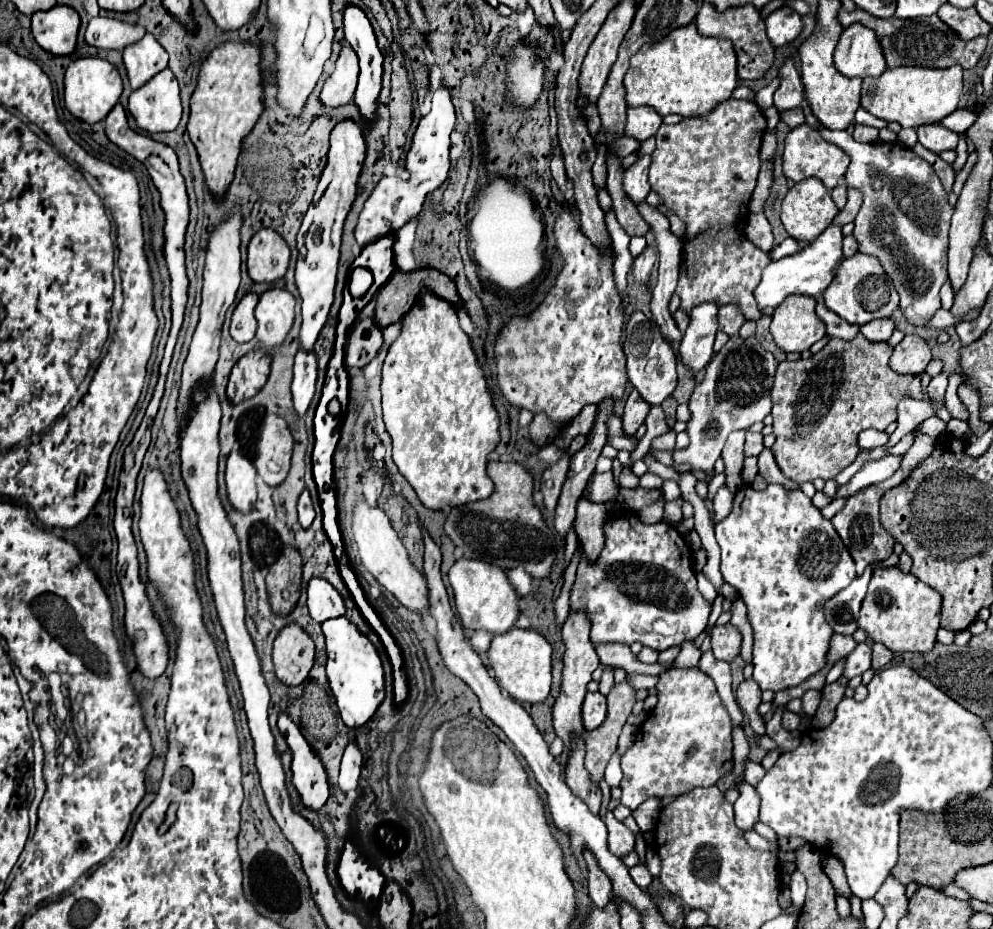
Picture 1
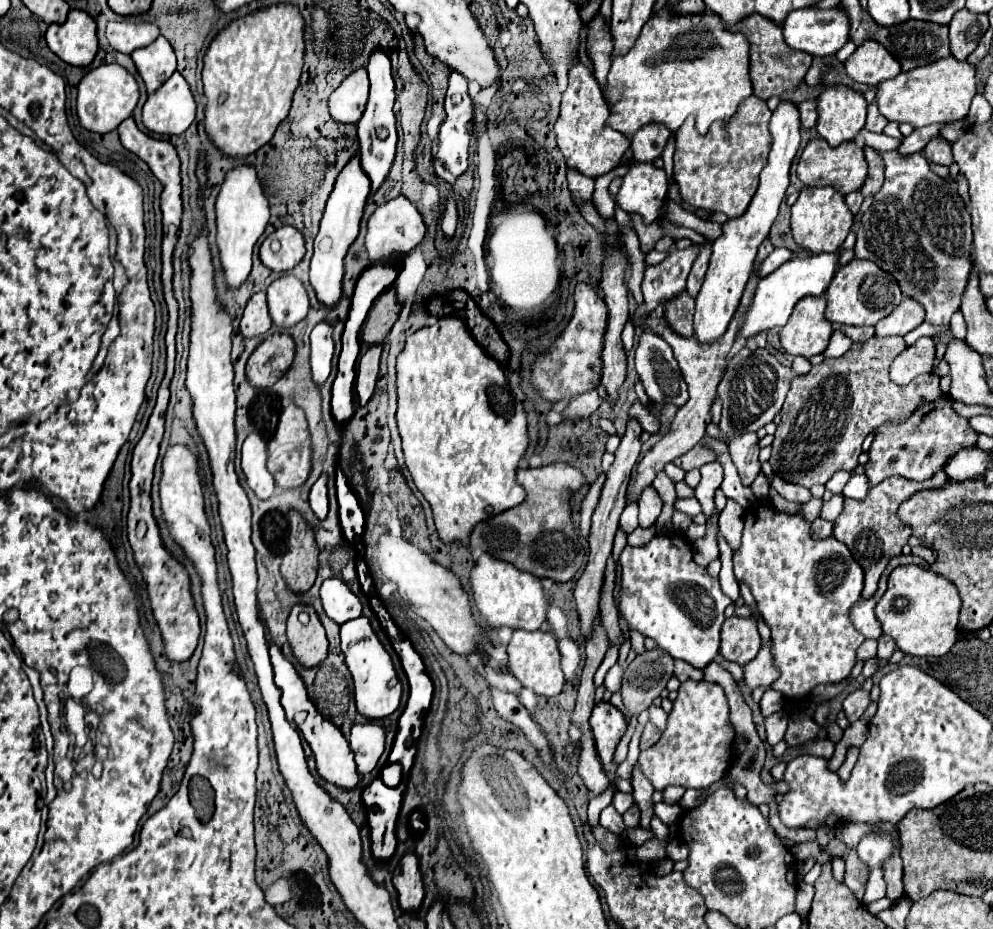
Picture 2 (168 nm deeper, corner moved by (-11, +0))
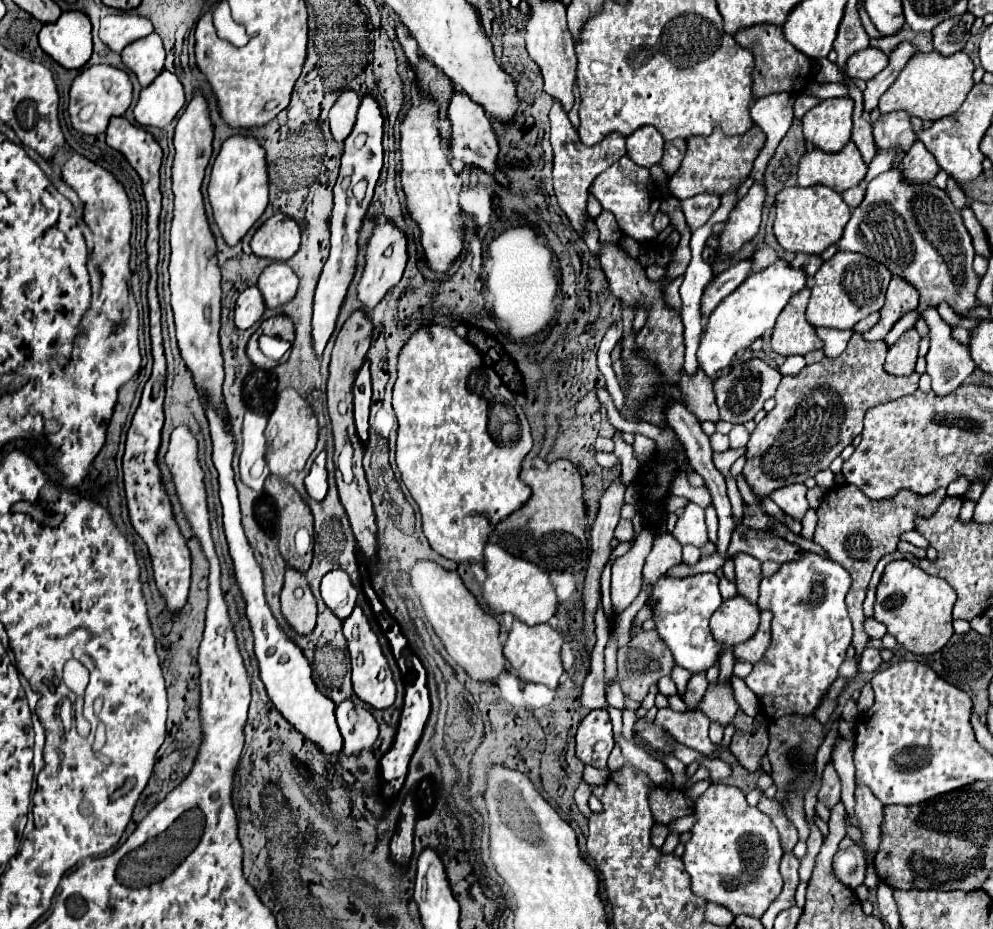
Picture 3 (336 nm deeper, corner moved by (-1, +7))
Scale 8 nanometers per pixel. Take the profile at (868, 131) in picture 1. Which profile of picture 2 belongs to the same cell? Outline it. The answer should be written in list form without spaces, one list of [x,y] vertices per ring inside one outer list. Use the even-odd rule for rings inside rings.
[[[876,103],[868,105],[868,121],[866,121],[866,129],[872,133],[882,133],[884,127],[888,125],[888,119],[884,119],[876,107]]]

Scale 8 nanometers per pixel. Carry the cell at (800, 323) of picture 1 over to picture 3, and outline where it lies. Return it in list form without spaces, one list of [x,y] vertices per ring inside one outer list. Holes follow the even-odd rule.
[[[810,288],[796,292],[786,308],[780,312],[774,332],[772,332],[772,350],[780,356],[808,354],[812,350],[822,350],[824,342],[816,336],[816,330],[810,328],[804,312],[810,298]]]

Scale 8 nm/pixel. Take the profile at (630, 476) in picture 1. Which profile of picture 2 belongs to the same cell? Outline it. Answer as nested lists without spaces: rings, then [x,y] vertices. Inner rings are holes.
[[[648,485],[638,497],[638,505],[640,505],[640,517],[638,517],[640,527],[652,527],[662,511],[662,499],[658,491],[652,485]]]

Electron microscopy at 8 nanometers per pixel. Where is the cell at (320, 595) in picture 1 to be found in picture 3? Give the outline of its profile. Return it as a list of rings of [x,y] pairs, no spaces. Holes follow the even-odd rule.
[[[332,570],[322,578],[322,600],[340,618],[346,620],[356,606],[356,588],[344,570]]]

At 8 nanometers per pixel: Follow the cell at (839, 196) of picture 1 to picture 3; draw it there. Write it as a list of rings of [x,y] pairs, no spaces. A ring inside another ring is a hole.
[[[856,186],[856,188],[850,188],[850,190],[846,190],[846,194],[842,194],[842,198],[844,198],[844,202],[854,210],[862,200],[864,200],[864,188],[862,186]]]

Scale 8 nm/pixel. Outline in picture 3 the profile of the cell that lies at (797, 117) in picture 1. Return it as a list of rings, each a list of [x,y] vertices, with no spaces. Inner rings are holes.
[[[798,94],[796,96],[796,104],[794,104],[794,116],[802,118],[808,110],[812,110],[816,104],[820,102],[820,98],[812,96],[812,94]]]

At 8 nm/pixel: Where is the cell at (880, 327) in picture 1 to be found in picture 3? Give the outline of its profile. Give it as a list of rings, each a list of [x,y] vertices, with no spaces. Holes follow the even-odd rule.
[[[894,276],[890,286],[888,286],[888,292],[886,292],[886,304],[882,308],[882,320],[874,328],[864,332],[862,338],[868,342],[882,340],[900,316],[918,308],[918,298],[920,298],[918,290],[908,280]]]

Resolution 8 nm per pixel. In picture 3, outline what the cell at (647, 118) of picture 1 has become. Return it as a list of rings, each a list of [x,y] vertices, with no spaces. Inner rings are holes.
[[[640,128],[634,132],[634,136],[626,138],[628,158],[634,160],[638,166],[650,168],[654,164],[660,164],[662,152],[664,152],[664,140],[658,136],[656,128]]]

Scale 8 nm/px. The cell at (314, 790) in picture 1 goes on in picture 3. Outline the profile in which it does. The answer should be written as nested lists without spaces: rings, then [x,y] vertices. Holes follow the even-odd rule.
[[[206,406],[206,418],[210,422],[210,434],[212,434],[212,444],[214,444],[214,466],[220,474],[220,502],[224,508],[224,532],[228,538],[228,546],[230,546],[230,554],[234,560],[234,572],[236,572],[236,580],[238,586],[246,598],[246,616],[252,624],[252,632],[256,638],[254,650],[256,650],[256,658],[260,664],[260,678],[268,690],[270,700],[274,702],[274,706],[280,710],[280,714],[300,732],[304,734],[304,738],[312,740],[314,744],[320,746],[320,750],[328,756],[338,754],[342,748],[342,736],[336,724],[336,716],[334,716],[334,708],[336,704],[332,702],[332,698],[328,698],[326,694],[322,694],[314,680],[312,680],[312,668],[308,658],[304,656],[304,652],[298,648],[296,642],[292,642],[280,628],[280,624],[276,622],[276,618],[272,616],[272,610],[264,598],[264,582],[262,582],[262,568],[254,556],[252,546],[248,544],[244,530],[242,530],[242,522],[240,522],[240,506],[238,506],[238,492],[234,486],[234,470],[232,470],[232,458],[236,452],[236,440],[232,430],[226,428],[226,420],[222,416],[218,416],[218,412],[214,410],[214,406]]]

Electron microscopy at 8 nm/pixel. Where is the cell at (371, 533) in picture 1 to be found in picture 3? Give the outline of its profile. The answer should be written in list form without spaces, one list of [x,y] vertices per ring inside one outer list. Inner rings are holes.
[[[418,562],[410,570],[410,584],[422,602],[426,620],[432,624],[434,632],[444,642],[446,652],[466,670],[466,674],[472,680],[494,684],[500,678],[500,674],[508,670],[502,644],[498,640],[498,620],[480,608],[480,604],[466,590],[456,572],[448,572],[440,568],[436,562]]]

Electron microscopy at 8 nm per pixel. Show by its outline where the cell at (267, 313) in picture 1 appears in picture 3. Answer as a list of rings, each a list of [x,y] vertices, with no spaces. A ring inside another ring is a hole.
[[[272,262],[258,278],[258,288],[268,308],[280,308],[288,304],[298,288],[298,276],[284,262]]]

